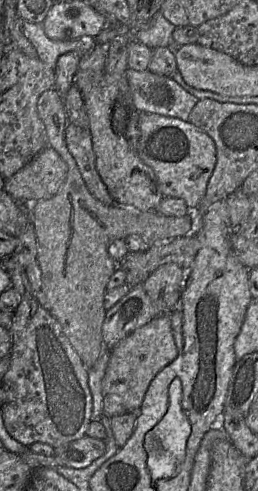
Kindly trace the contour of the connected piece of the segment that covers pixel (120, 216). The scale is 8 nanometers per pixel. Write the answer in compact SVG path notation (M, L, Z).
M54 87L39 96L37 112L45 126L47 145L59 154L67 166L66 179L58 192L49 199L32 203L30 208L29 218L37 240L36 261L42 273L43 291L38 294L38 302L59 322L89 370L104 349L102 325L107 310L103 300L107 283L118 266L108 253L110 242L132 234L139 235L150 244L191 235L199 215L190 212L182 217L172 217L156 210L143 211L102 203L88 191L66 146L64 133L68 119L62 97Z

